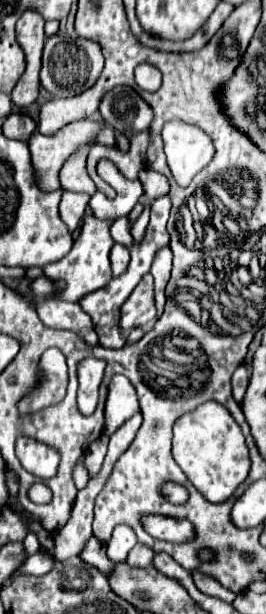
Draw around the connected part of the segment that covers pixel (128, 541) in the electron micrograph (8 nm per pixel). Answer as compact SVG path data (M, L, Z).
M117 525L107 543L107 557L111 561L125 561L131 547L137 543L135 533L127 525Z

